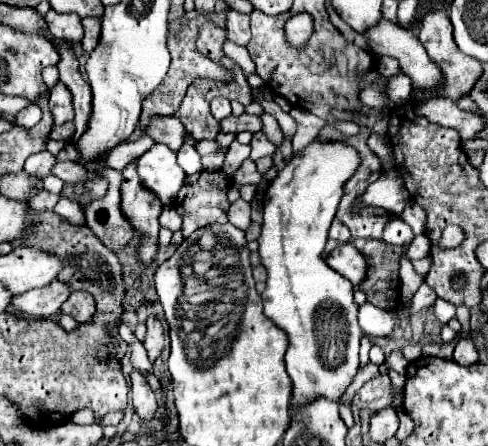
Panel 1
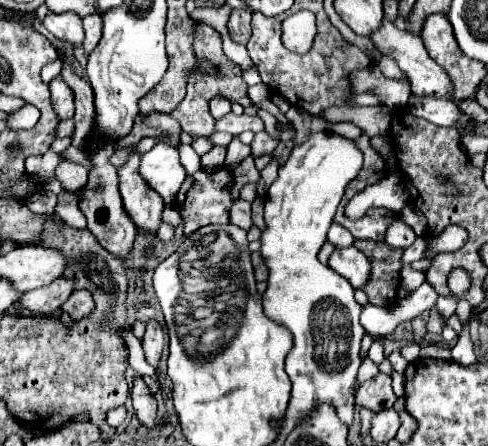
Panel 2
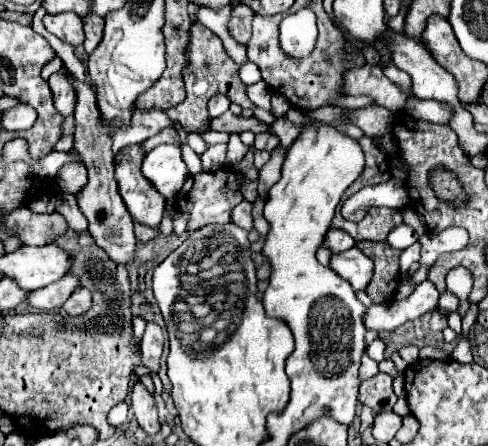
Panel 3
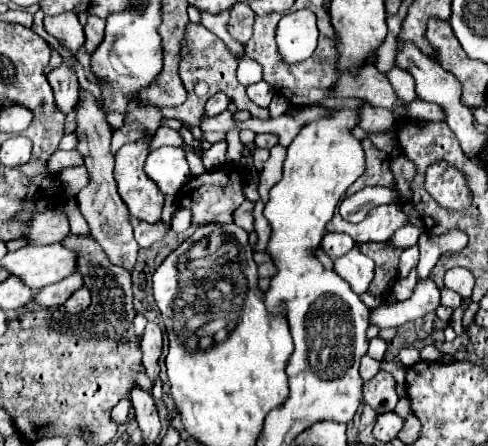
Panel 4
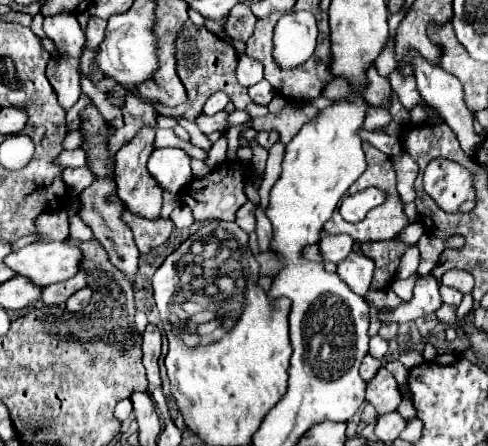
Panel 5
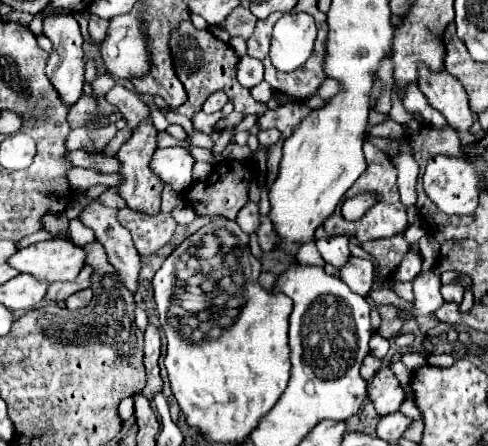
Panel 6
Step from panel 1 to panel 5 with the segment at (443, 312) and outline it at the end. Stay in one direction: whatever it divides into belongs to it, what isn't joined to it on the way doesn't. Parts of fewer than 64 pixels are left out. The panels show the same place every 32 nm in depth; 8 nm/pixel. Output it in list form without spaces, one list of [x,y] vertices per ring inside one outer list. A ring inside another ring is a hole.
[[[440,286],[440,294],[442,294],[442,302],[444,304],[452,304],[452,306],[458,306],[462,302],[462,294],[454,288],[448,288],[448,286]]]

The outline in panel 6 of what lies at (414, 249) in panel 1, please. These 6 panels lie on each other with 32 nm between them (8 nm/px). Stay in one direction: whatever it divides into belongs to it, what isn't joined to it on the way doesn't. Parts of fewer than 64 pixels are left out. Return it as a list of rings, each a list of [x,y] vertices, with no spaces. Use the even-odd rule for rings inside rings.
[[[409,250],[396,269],[393,279],[399,282],[414,280],[421,272],[421,265],[422,261],[419,252]]]

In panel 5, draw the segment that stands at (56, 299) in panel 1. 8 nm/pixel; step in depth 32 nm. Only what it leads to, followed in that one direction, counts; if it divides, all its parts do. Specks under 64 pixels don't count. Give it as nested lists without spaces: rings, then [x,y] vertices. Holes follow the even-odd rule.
[[[78,272],[76,276],[64,280],[64,282],[56,282],[56,284],[50,284],[42,290],[42,296],[40,296],[40,302],[46,304],[46,306],[60,306],[64,304],[74,292],[78,292],[80,288],[86,286],[86,276],[84,272]]]

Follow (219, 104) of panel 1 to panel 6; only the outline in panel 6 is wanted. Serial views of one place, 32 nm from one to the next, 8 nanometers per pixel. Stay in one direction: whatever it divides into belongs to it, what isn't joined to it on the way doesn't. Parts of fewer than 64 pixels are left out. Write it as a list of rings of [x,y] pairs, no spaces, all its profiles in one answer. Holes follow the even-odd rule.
[[[214,92],[212,96],[208,96],[208,100],[204,102],[204,112],[206,114],[214,114],[218,110],[222,110],[222,106],[228,102],[228,96],[224,92]]]

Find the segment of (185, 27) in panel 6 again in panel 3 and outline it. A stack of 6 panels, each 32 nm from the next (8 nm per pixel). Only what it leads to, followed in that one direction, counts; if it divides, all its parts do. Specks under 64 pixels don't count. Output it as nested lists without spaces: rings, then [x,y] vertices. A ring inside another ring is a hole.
[[[194,22],[192,24],[192,32],[190,32],[192,40],[190,40],[190,64],[184,68],[184,82],[186,82],[186,100],[182,104],[178,104],[176,108],[170,108],[166,114],[176,120],[184,132],[196,132],[196,134],[204,134],[208,132],[208,124],[210,124],[210,116],[208,116],[208,100],[216,94],[224,94],[230,98],[230,102],[236,102],[240,104],[242,108],[254,108],[254,114],[256,118],[260,118],[262,122],[274,122],[276,118],[254,106],[248,96],[246,96],[246,84],[242,84],[242,80],[238,78],[238,64],[232,62],[228,58],[228,54],[224,52],[224,46],[222,46],[222,40],[212,32],[208,30],[206,26],[202,26],[200,22]]]

